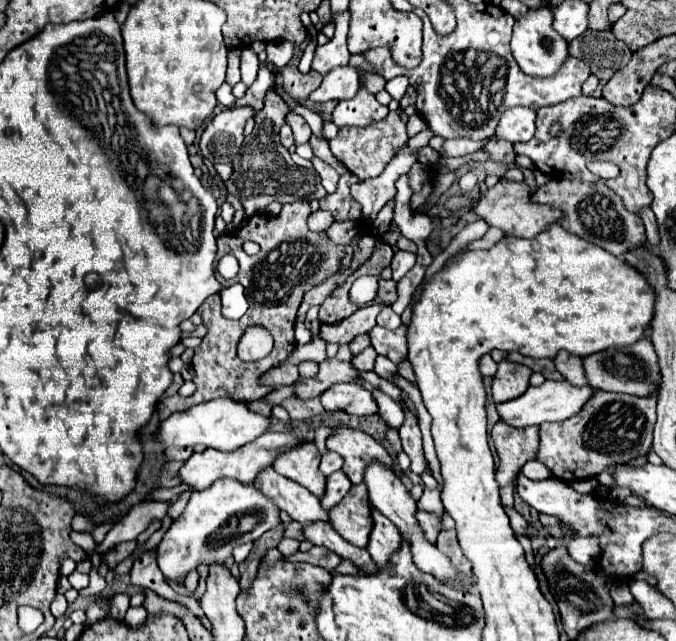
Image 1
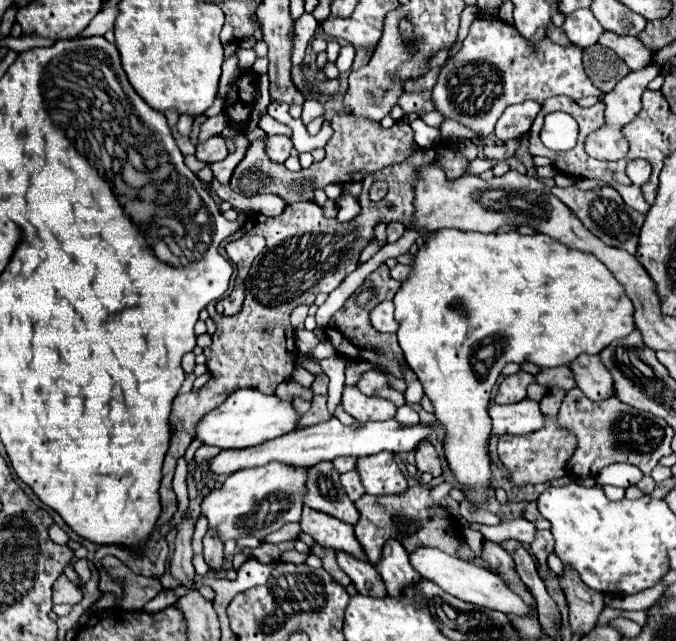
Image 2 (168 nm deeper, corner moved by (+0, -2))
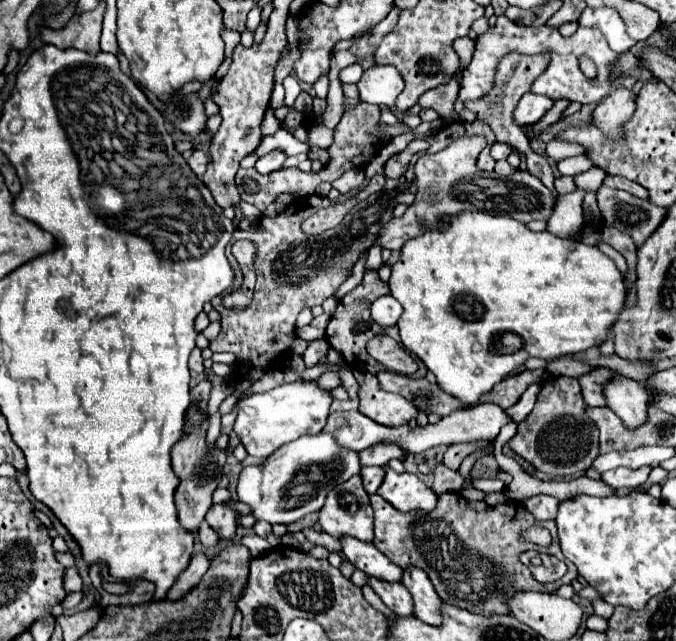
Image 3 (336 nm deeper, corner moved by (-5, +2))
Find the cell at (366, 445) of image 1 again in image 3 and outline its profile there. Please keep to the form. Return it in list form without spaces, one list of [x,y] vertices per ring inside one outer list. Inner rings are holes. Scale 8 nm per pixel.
[[[386,466],[386,478],[378,494],[390,502],[400,512],[424,510],[432,512],[436,508],[436,494],[414,474],[396,474]]]

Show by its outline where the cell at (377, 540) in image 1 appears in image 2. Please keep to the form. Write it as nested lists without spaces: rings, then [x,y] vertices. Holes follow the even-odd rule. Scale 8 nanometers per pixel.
[[[391,540],[383,546],[381,560],[375,564],[375,568],[381,574],[381,578],[387,586],[387,592],[393,594],[393,596],[399,596],[403,584],[409,584],[411,580],[421,578],[415,572],[415,568],[411,568],[405,546],[397,540]]]

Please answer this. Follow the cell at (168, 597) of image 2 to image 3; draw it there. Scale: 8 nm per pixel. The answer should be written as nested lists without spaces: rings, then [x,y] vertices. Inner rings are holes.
[[[204,552],[194,554],[190,566],[176,580],[176,584],[168,590],[168,600],[178,600],[178,596],[184,596],[186,592],[190,592],[190,588],[194,588],[200,582],[200,578],[208,570],[208,566],[210,566],[210,560],[208,560],[208,556]]]

